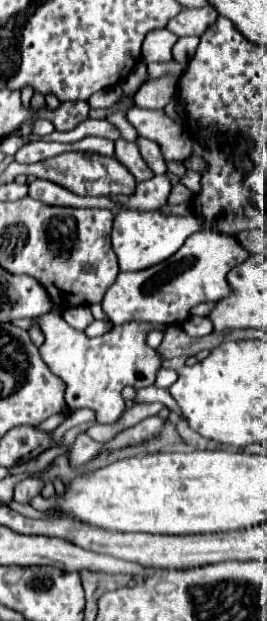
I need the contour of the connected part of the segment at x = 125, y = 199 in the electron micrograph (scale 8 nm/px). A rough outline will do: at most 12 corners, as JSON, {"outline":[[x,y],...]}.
{"outline":[[168,176],[138,182],[136,194],[116,196],[130,210],[160,210],[170,194]]}

